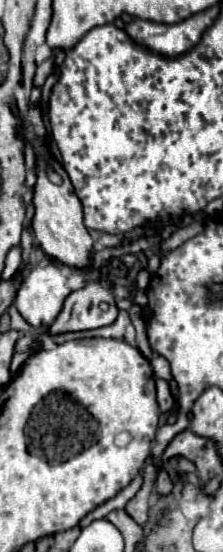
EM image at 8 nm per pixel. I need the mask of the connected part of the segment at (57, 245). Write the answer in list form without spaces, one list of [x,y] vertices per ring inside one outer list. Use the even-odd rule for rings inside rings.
[[[30,109],[28,117],[26,117],[26,123],[34,125],[34,131],[32,133],[26,133],[24,131],[24,137],[34,145],[34,151],[36,151],[36,157],[38,157],[38,179],[36,179],[36,187],[34,187],[36,215],[34,215],[34,221],[32,221],[34,237],[36,237],[36,241],[40,243],[40,247],[46,251],[46,255],[50,259],[60,261],[62,265],[72,267],[72,269],[88,269],[88,265],[92,265],[94,239],[88,233],[86,225],[84,225],[84,219],[82,219],[82,203],[76,197],[76,193],[72,189],[72,183],[70,183],[66,171],[62,169],[62,165],[58,161],[54,161],[48,155],[48,151],[46,151],[46,143],[44,143],[46,129],[44,129],[44,123],[42,123],[42,117],[40,117],[40,109]],[[48,159],[50,159],[52,167],[62,177],[62,183],[60,185],[54,185],[48,179],[48,173],[46,173],[46,161]]]

